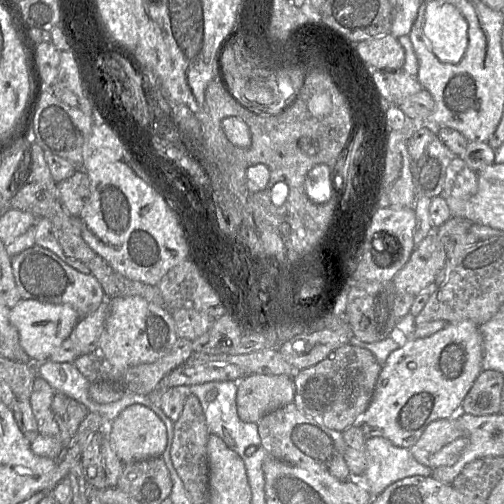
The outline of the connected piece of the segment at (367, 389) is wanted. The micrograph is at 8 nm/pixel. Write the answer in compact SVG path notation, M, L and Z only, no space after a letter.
M345 344L314 366L297 372L293 377L293 403L305 415L336 431L344 431L356 423L367 408L382 365L364 348Z

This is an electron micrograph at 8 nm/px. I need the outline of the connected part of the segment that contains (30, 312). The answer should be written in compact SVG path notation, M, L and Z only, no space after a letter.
M21 299L10 309L10 321L17 329L20 344L34 365L49 359L61 344L70 337L80 316L68 304L53 304L34 299Z

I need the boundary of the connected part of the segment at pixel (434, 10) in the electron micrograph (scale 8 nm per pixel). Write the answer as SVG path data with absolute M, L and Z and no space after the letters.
M428 1L424 34L432 52L446 63L458 63L468 46L468 22L452 4Z

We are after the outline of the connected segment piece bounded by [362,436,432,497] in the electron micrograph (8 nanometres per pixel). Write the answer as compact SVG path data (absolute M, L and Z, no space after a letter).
M384 437L368 438L365 444L366 468L362 478L367 482L368 492L372 497L381 493L393 482L408 476L431 476L432 468L416 461L409 448L399 447Z

